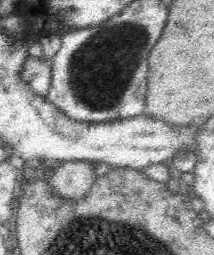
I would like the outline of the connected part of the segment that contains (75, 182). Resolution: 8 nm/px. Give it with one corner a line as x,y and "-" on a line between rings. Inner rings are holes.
66,161
55,165
54,175
49,178
52,193
65,201
82,201
95,182
96,170
90,161

